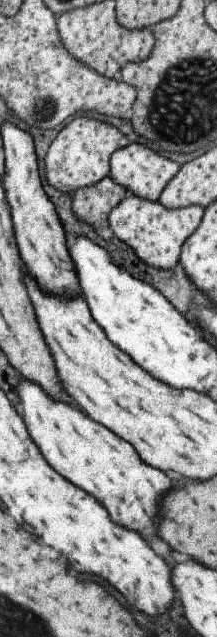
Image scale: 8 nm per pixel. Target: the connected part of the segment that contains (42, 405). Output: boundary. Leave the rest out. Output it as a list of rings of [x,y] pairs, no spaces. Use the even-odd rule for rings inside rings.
[[[20,381],[18,401],[22,405],[22,421],[30,439],[36,443],[46,463],[76,487],[88,491],[108,512],[109,518],[120,527],[135,531],[140,537],[158,537],[158,501],[172,487],[168,477],[142,463],[136,451],[114,433],[94,423],[78,409],[66,403],[52,401],[38,385]]]

